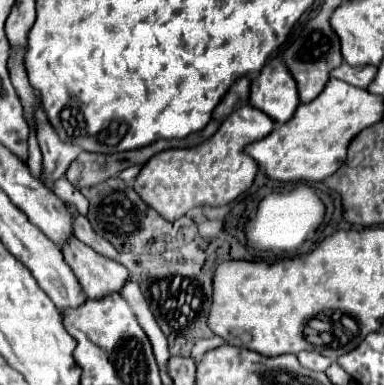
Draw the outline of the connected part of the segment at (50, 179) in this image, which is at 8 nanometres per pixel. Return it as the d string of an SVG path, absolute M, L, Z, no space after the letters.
M43 107L37 109L37 139L39 139L41 153L43 153L41 179L47 185L47 189L51 189L53 183L65 175L69 163L81 153L81 149L59 141L57 133L53 131L53 127L49 125L49 121L45 117Z

